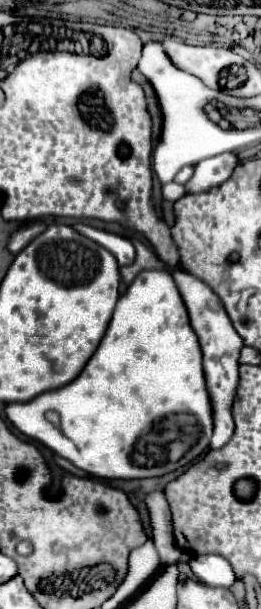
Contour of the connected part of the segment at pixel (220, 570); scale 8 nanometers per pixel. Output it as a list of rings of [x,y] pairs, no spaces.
[[[209,553],[209,555],[197,555],[191,559],[191,571],[197,579],[201,579],[205,585],[213,587],[231,587],[235,583],[235,573],[225,561],[225,557]]]

